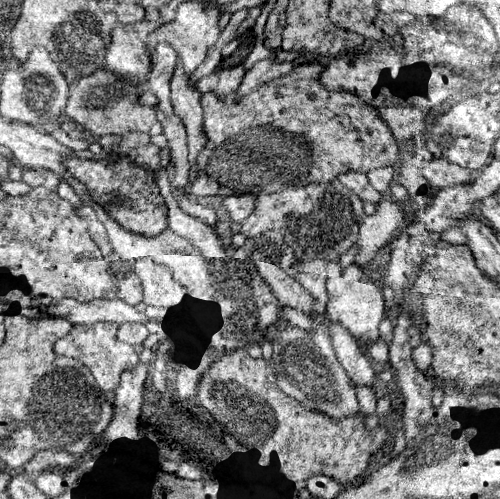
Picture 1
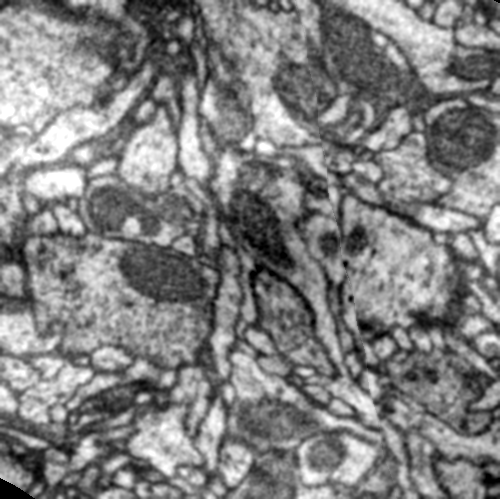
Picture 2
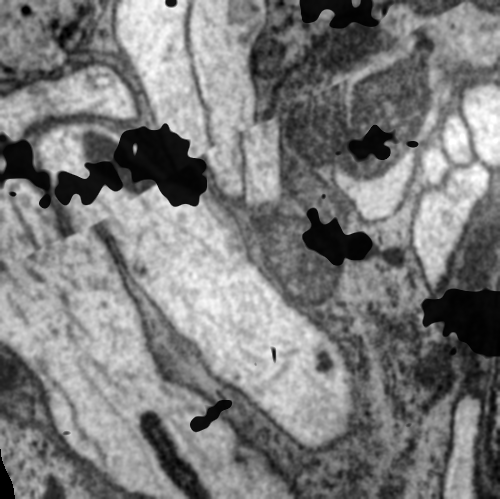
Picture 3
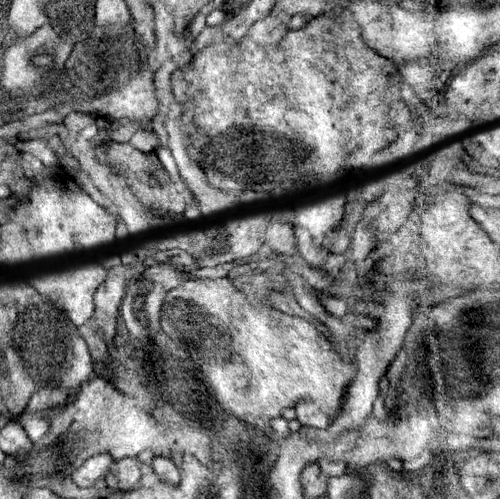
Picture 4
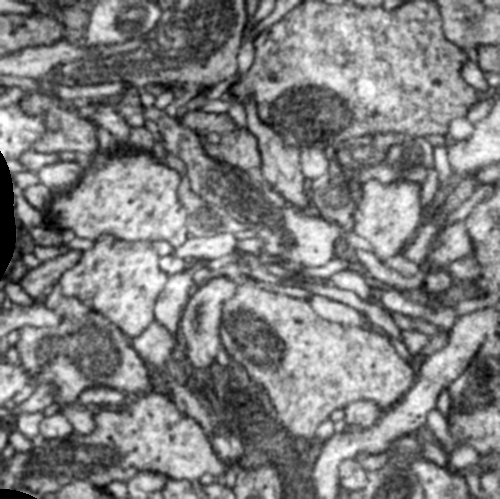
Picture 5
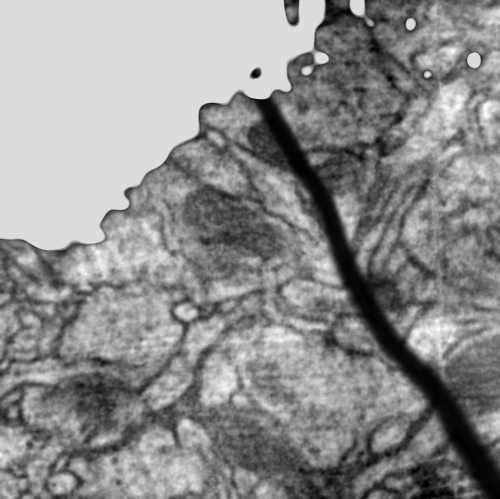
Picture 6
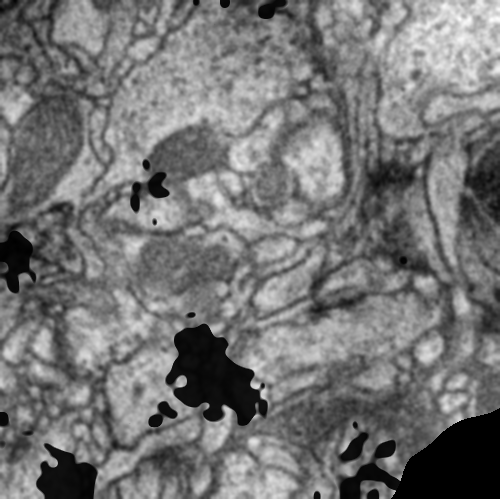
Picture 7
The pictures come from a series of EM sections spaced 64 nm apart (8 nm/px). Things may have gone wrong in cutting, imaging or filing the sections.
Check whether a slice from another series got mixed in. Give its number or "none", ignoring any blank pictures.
3

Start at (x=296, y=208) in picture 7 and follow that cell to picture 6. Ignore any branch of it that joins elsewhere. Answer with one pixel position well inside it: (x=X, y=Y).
(x=200, y=213)

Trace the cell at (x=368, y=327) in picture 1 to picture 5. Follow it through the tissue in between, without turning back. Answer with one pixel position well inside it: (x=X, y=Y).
(x=388, y=216)

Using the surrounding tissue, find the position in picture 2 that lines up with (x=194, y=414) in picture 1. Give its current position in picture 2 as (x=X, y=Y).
(x=346, y=86)

